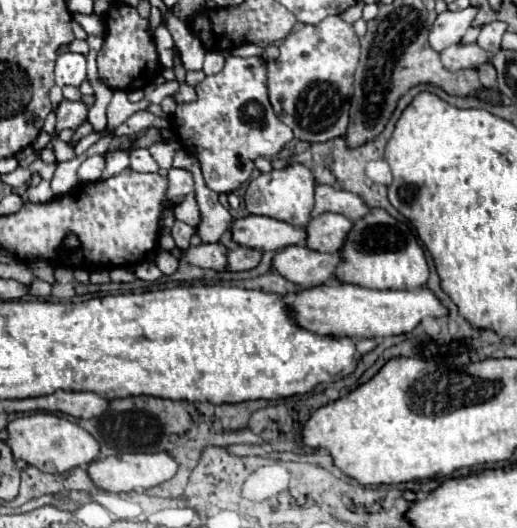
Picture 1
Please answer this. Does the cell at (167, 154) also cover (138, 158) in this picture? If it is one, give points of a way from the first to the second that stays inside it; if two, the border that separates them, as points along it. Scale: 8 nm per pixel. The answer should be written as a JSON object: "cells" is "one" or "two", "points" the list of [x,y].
{"cells":"two","points":[[148,148],[149,153],[151,153],[153,159],[159,164],[160,168]]}

